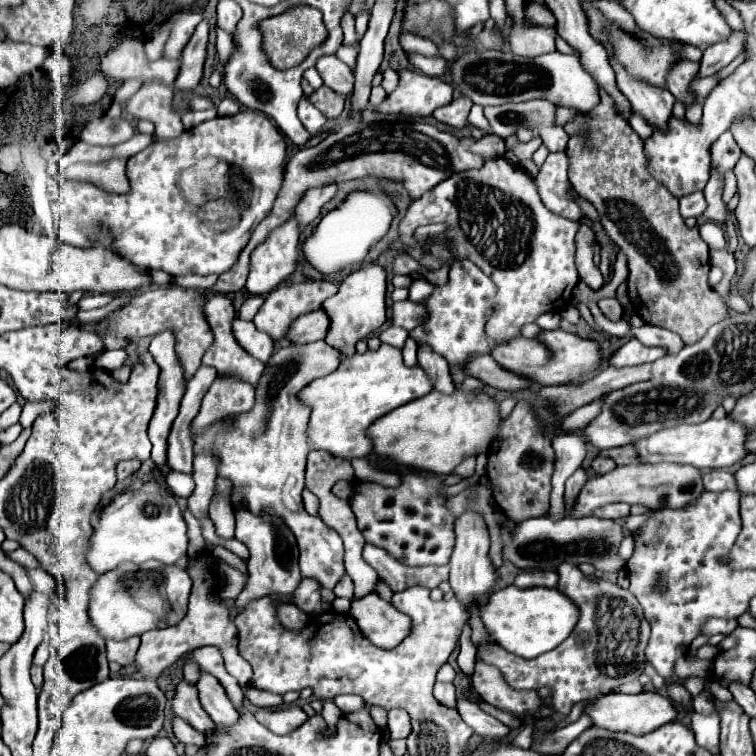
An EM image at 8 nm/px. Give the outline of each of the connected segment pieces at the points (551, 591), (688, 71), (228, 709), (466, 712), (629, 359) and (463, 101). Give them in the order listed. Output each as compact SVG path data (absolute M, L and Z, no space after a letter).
M508 586L494 592L480 606L480 620L486 626L490 638L506 652L520 658L536 658L548 650L554 650L578 622L578 608L570 598L562 596L556 588L516 588Z
M680 60L668 74L666 78L666 86L668 90L676 96L676 100L680 100L686 108L690 104L696 102L696 96L692 94L690 90L690 84L692 80L696 78L698 74L698 64L696 62L690 62L690 60Z
M202 674L196 688L200 694L202 708L208 712L208 716L216 722L218 728L228 728L228 726L236 724L238 712L234 710L224 688L220 686L220 682L214 676Z
M458 700L458 712L462 720L482 738L486 740L502 740L510 734L510 728L496 720L494 716L486 714L478 704L472 704L468 700Z
M632 338L630 342L626 342L620 350L616 350L610 358L610 364L620 368L620 366L636 366L636 364L646 364L646 362L654 362L662 356L666 356L666 348L660 346L644 346L640 344L636 338Z
M458 98L458 100L452 100L450 104L434 110L434 118L442 124L448 124L454 128L464 128L468 124L470 108L472 108L472 102L468 98Z

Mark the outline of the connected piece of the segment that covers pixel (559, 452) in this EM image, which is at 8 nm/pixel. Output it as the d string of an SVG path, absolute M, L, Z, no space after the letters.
M556 434L552 440L556 454L554 474L552 474L552 494L550 494L550 520L564 518L564 482L580 468L586 456L586 440L580 434Z

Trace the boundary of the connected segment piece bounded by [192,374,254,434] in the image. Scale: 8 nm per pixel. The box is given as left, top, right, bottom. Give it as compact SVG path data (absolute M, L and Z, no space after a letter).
M218 374L202 400L202 408L192 422L192 434L198 434L210 422L228 414L248 412L254 404L254 386L236 374Z

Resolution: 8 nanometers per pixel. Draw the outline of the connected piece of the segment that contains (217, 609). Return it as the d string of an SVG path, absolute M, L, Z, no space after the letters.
M200 554L196 566L186 568L186 572L192 580L192 592L190 592L188 612L186 612L184 620L180 620L180 624L176 624L176 626L142 634L142 644L136 654L136 666L144 678L156 680L162 674L162 670L172 666L182 656L190 654L192 650L196 650L200 646L212 644L212 646L220 648L228 674L232 674L238 680L238 684L242 684L242 688L244 688L244 684L248 684L252 672L250 672L248 662L236 652L236 626L230 620L230 608L226 606L224 600L218 598L218 580L216 580L216 572L214 572L214 562L216 560L212 554Z

